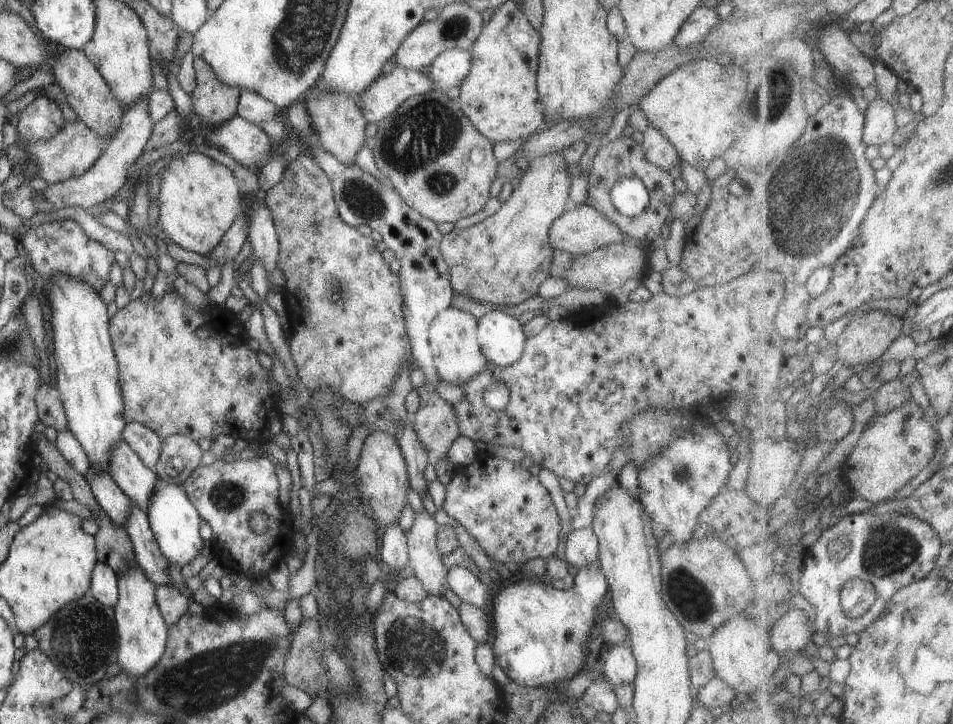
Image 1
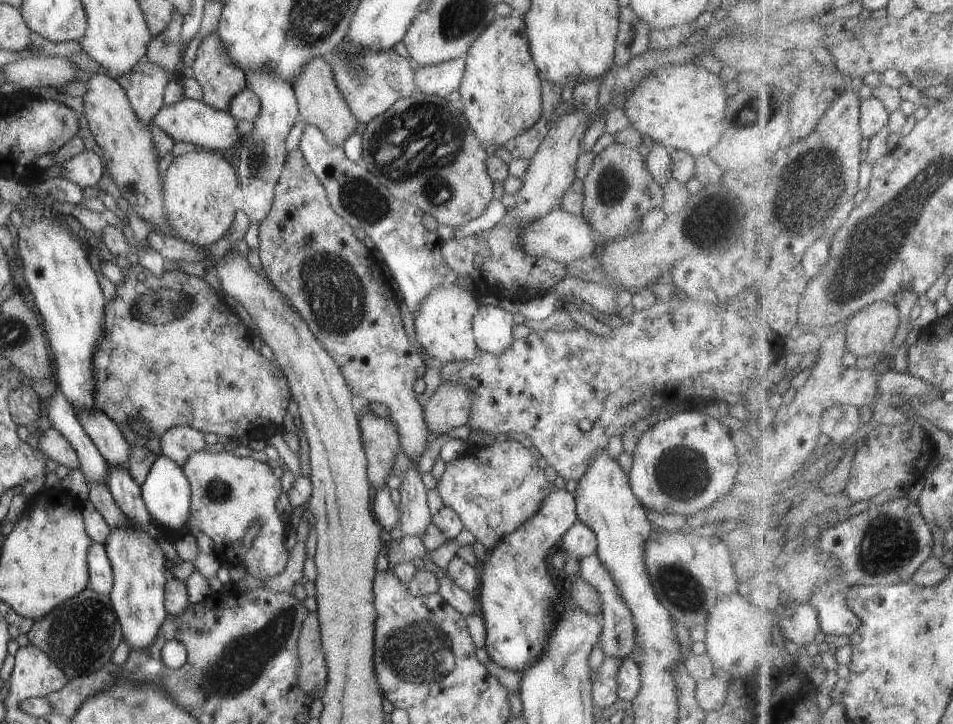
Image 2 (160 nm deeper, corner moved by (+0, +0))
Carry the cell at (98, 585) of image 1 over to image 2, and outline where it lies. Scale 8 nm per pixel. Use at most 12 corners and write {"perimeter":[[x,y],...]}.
{"perimeter":[[103,544],[86,550],[87,587],[108,595],[112,570]]}

